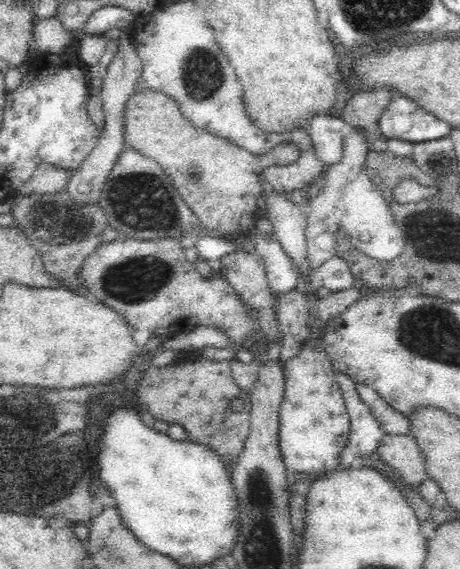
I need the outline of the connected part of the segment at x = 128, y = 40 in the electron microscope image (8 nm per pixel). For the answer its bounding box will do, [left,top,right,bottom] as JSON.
[66,27,142,206]

